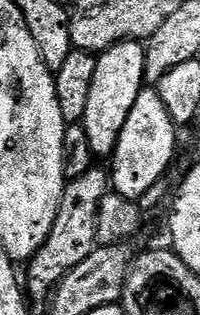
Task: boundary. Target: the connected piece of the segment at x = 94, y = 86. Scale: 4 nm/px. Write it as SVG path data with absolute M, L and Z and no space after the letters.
M124 41L97 57L95 79L91 79L91 96L87 99L83 122L94 158L112 158L123 131L123 123L127 123L127 115L131 115L131 107L135 107L135 99L139 99L144 85L145 47L142 42Z

